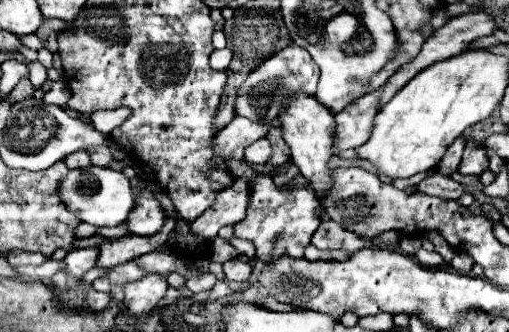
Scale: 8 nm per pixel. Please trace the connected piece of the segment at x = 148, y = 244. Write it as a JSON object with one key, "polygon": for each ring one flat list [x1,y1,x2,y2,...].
{"polygon":[[166,218,166,226,162,226,162,230,150,238,146,236,134,236,128,234,124,238,114,238,114,240,106,240,100,246,100,256,96,260,96,266,102,270,112,270,120,264,126,264,134,258,140,258,142,254,154,252,158,248,162,248,168,240,168,234,174,228,174,220]]}

